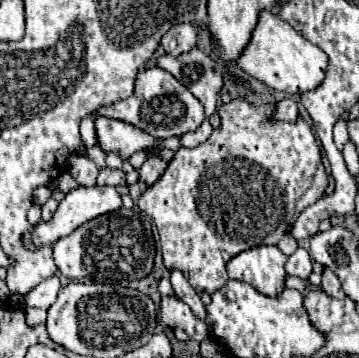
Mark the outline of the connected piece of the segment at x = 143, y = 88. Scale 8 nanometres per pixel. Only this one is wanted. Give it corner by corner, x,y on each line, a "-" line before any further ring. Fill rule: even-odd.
147,68
137,74
135,80
135,92
127,100
113,102
105,108
97,108
97,116
107,116
115,120
123,120
127,124
133,124
147,134
151,134
157,140
165,140
175,134
185,134
189,130
197,130
201,122
205,120
203,104
169,72
161,68

